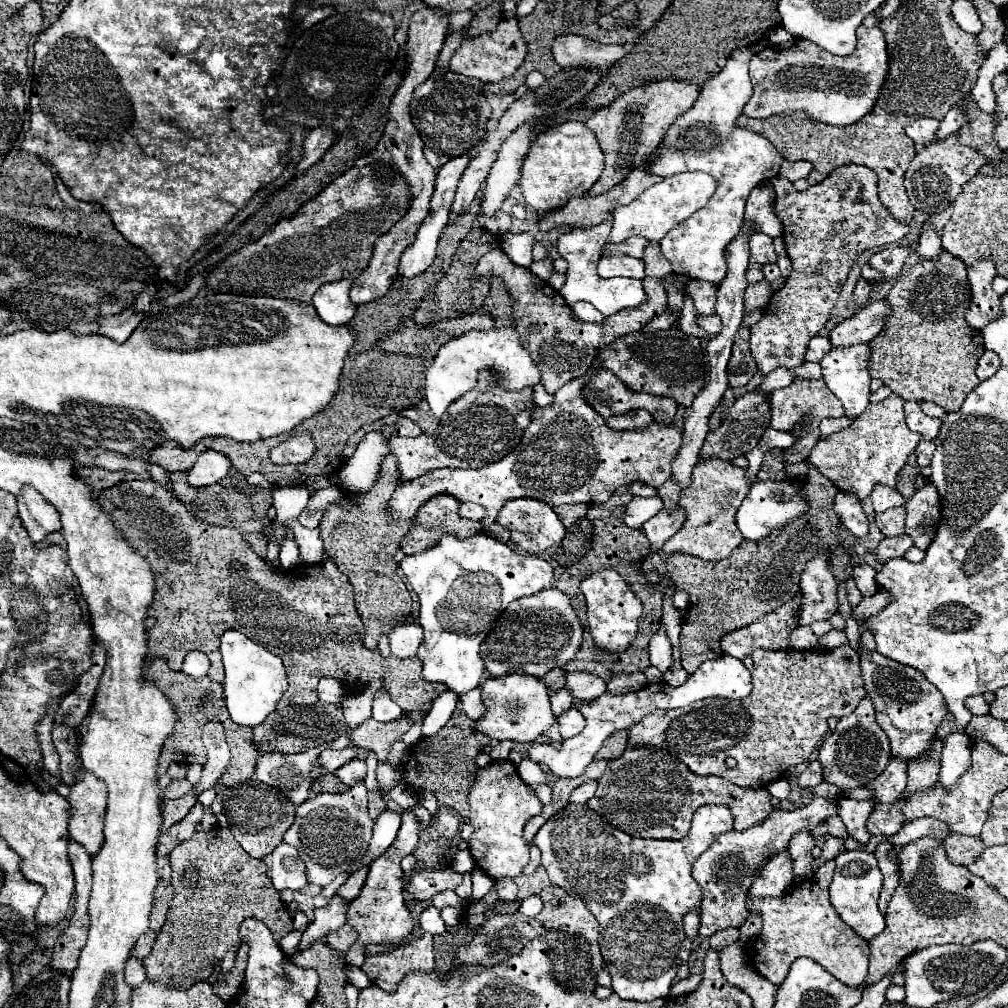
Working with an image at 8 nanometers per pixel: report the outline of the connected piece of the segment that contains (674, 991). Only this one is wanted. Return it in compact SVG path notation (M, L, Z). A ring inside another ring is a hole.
M690 974L688 978L684 978L684 980L680 980L676 985L672 986L669 995L678 997L690 994L690 992L694 992L698 988L700 980L702 980L702 974Z

